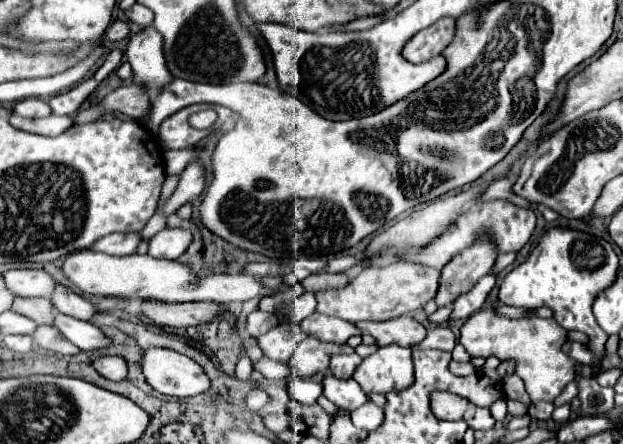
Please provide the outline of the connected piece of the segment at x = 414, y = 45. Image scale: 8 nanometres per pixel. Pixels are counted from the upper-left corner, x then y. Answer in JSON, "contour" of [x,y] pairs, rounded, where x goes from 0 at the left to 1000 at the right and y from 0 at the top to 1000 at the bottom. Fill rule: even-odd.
{"contour":[[[727,41],[701,45],[701,54],[692,54],[689,63],[676,68],[669,81],[657,86],[650,108],[644,113],[644,126],[660,140],[682,140],[695,126],[705,126],[708,113],[724,95],[730,68]]]}

